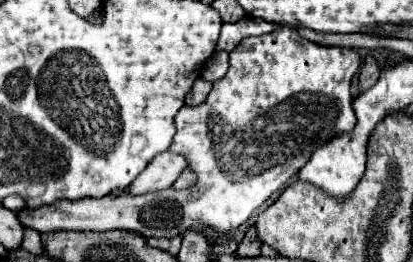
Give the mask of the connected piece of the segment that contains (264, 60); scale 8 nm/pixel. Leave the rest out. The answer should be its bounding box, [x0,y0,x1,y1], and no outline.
[17,28,361,238]

